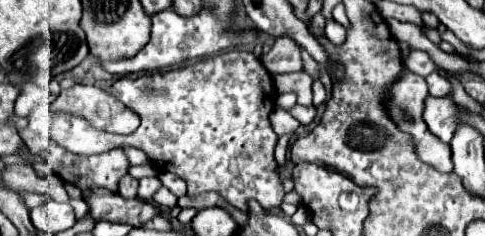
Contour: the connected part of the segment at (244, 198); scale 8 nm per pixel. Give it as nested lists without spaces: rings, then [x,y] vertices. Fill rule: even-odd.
[[[219,52],[209,58],[201,58],[191,66],[183,68],[173,68],[173,70],[157,70],[157,72],[147,72],[143,76],[127,76],[119,78],[111,94],[121,100],[125,106],[131,106],[141,118],[141,126],[127,136],[119,134],[109,134],[103,130],[93,128],[85,118],[79,114],[69,114],[69,112],[57,112],[51,120],[51,138],[63,146],[65,150],[73,154],[103,154],[113,148],[121,146],[133,146],[143,150],[151,162],[155,164],[157,170],[169,170],[181,176],[187,186],[189,186],[189,196],[199,196],[205,192],[215,190],[223,200],[227,200],[231,206],[247,212],[249,210],[249,200],[257,200],[265,210],[277,210],[283,204],[285,190],[283,182],[277,170],[277,162],[273,156],[275,144],[277,144],[277,134],[273,132],[269,124],[269,114],[275,108],[277,102],[277,92],[275,84],[271,80],[271,74],[265,70],[259,58],[255,58],[251,52]],[[147,88],[155,88],[157,94],[147,94]]]

